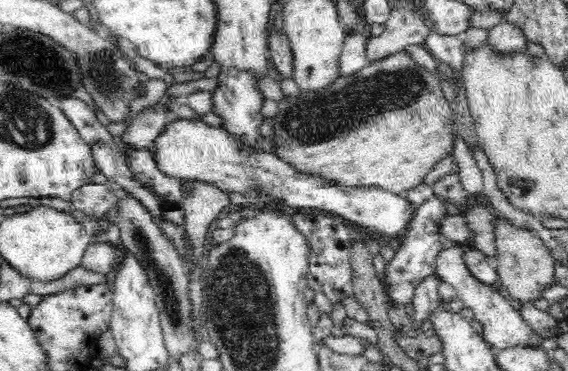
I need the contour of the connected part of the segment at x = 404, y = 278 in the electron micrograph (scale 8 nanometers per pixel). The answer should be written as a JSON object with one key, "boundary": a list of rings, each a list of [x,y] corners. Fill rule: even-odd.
{"boundary":[[[434,195],[415,210],[414,218],[410,221],[408,229],[406,229],[405,238],[402,239],[402,243],[399,243],[399,247],[395,248],[395,255],[392,260],[385,265],[384,277],[386,279],[384,279],[383,288],[388,290],[387,302],[392,302],[392,304],[396,304],[401,307],[405,307],[408,304],[413,304],[416,287],[418,287],[418,285],[426,279],[425,277],[435,273],[437,264],[436,258],[438,252],[442,249],[442,243],[440,242],[440,235],[442,234],[442,221],[448,218],[445,202],[450,201]]]}

